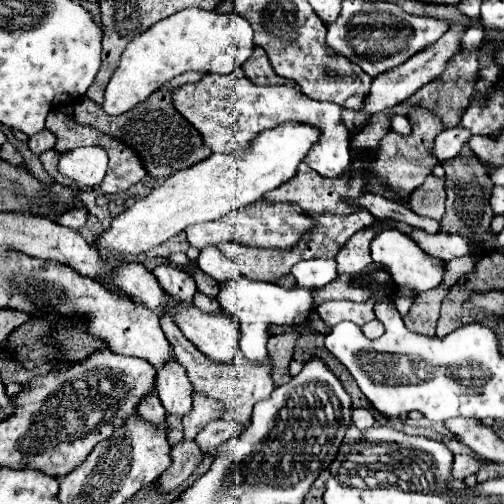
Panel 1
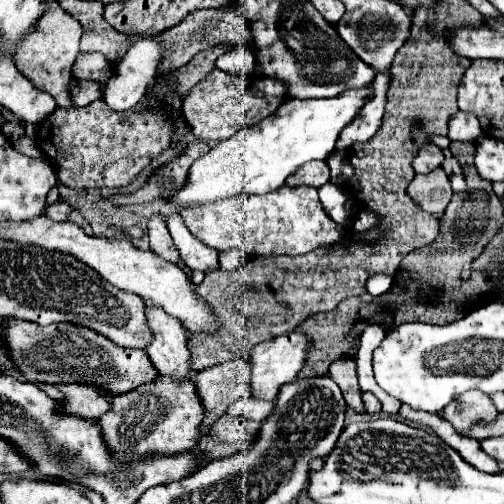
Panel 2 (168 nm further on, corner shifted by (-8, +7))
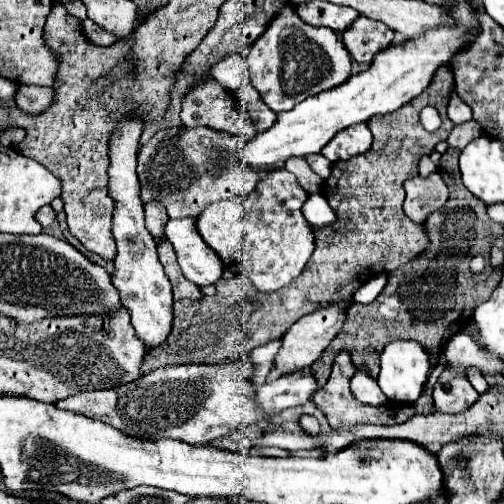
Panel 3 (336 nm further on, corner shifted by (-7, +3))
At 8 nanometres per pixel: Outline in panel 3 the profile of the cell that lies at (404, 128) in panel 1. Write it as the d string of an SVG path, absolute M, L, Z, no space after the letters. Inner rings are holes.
M471 119L467 123L455 125L446 141L449 141L449 145L455 149L463 149L467 143L471 143L475 137L481 137L481 135L483 135L481 125L475 119Z

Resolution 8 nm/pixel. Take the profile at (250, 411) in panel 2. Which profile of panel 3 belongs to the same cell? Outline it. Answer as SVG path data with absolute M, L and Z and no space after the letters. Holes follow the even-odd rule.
M311 371L303 373L287 373L287 377L273 379L257 389L257 405L269 413L263 417L259 427L265 427L273 415L277 415L281 409L303 405L313 399L317 391L317 381Z

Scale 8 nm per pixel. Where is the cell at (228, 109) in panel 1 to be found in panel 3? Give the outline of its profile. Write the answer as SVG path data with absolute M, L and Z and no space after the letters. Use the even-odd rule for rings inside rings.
M215 79L197 85L183 97L181 121L185 127L205 125L233 135L255 137L257 133L253 121L237 109L233 95Z

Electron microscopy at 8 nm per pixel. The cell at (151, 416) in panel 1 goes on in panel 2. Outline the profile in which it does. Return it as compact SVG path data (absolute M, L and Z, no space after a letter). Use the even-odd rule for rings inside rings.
M12 319L8 329L4 329L2 339L10 349L14 363L28 381L92 383L120 395L138 389L148 381L156 381L158 375L146 351L114 345L110 339L72 323L56 323L44 327L38 323Z

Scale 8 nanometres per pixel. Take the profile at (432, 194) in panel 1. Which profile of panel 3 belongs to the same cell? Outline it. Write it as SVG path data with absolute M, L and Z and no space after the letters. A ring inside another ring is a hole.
M437 171L427 177L417 175L405 181L405 191L403 213L415 223L423 223L429 213L441 209L449 199L449 189Z

